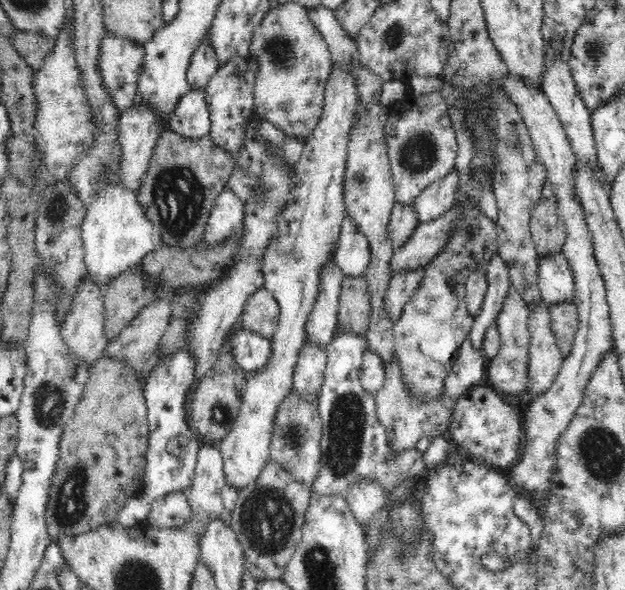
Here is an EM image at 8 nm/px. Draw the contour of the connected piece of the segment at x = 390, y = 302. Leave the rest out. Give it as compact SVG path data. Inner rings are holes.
M425 267L415 271L401 271L401 273L393 275L384 299L385 311L390 315L393 323L399 319L403 313L403 307L419 289L424 269Z

